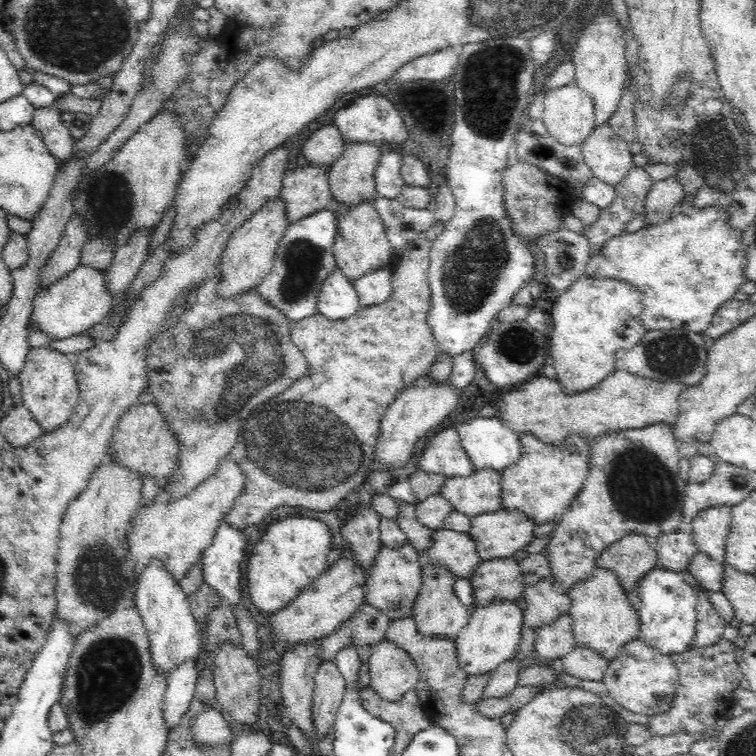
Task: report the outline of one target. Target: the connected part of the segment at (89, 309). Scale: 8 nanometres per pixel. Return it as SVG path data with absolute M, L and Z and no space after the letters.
M79 265L60 281L36 294L29 320L33 322L36 331L47 334L50 338L64 340L70 336L82 335L98 322L102 323L115 301L106 271Z

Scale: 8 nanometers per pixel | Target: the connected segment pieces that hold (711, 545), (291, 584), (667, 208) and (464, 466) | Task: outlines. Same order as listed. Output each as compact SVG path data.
M716 505L701 510L689 526L697 552L716 562L725 561L725 540L730 532L731 510L728 505Z
M286 516L278 522L270 524L254 545L254 554L249 559L246 580L248 580L248 596L254 602L256 608L266 612L278 612L288 602L292 602L298 593L308 587L313 580L316 580L329 566L333 556L332 536L324 521L304 516Z
M676 176L654 181L644 199L643 214L646 225L663 224L669 220L672 209L683 202L684 197L685 192Z
M454 428L436 434L426 444L418 466L428 474L443 474L448 478L470 476L475 471Z

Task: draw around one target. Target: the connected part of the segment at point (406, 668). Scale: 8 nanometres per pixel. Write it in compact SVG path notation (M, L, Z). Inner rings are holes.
M382 640L371 646L368 658L370 684L383 705L398 701L414 689L419 681L417 665L409 653L390 640Z

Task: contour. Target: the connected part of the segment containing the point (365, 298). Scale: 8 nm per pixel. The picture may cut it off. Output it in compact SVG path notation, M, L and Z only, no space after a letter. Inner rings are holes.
M392 267L372 270L353 282L361 306L376 306L389 299Z

